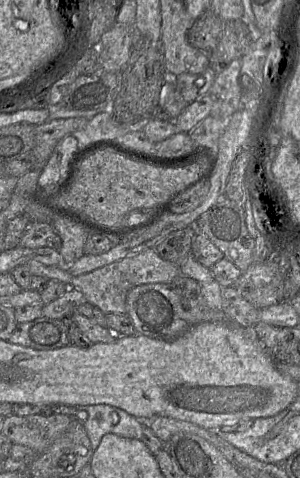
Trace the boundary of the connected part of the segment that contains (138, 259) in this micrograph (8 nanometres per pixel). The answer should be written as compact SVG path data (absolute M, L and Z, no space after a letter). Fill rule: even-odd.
M154 248L145 249L133 256L126 256L119 261L79 276L72 276L64 265L45 266L32 260L24 266L28 268L32 276L38 275L48 279L56 279L68 287L80 290L85 295L87 302L99 308L104 314L127 314L126 298L132 288L145 284L170 283L182 275L179 265L162 259Z

